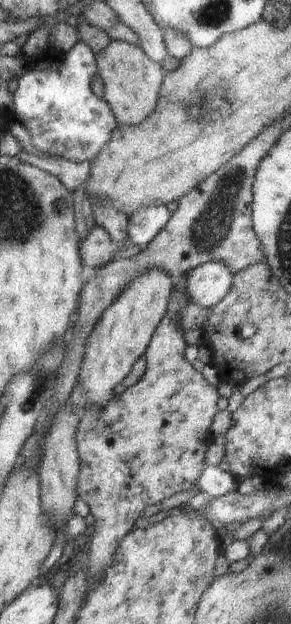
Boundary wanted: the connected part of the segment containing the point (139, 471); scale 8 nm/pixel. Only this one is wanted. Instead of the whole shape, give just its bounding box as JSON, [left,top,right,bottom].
[76,276,218,590]

